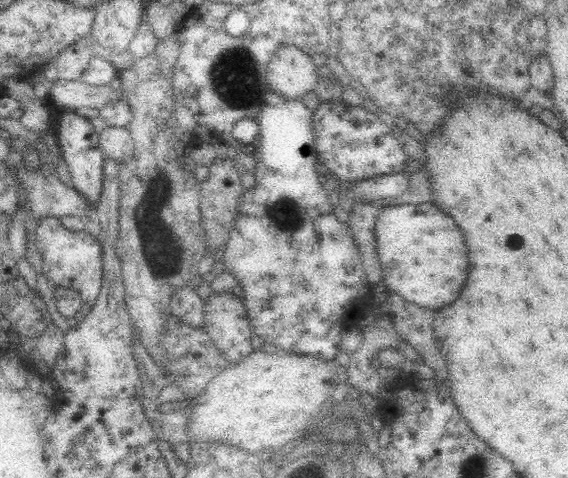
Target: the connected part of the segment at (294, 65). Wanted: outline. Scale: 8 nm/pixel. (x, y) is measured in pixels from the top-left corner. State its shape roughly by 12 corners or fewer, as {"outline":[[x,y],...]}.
{"outline":[[293,45],[280,46],[267,65],[269,87],[310,103],[321,73]]}

